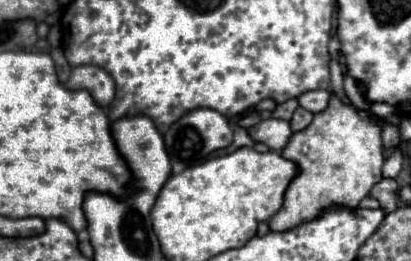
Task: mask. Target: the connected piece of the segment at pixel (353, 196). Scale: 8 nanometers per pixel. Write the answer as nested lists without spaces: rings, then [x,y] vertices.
[[[332,95],[326,111],[314,115],[308,129],[298,131],[284,147],[282,155],[300,165],[300,175],[288,185],[284,207],[268,221],[270,231],[290,231],[300,223],[314,221],[322,209],[342,205],[356,209],[358,203],[382,181],[382,139],[372,113],[356,111]]]

